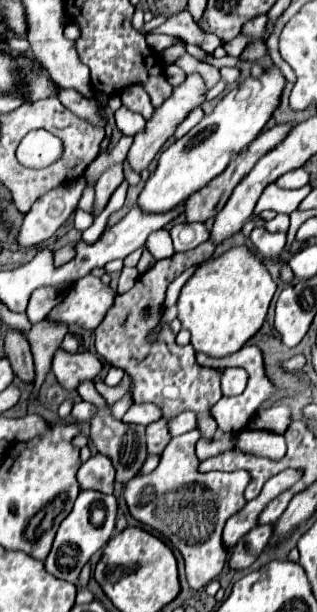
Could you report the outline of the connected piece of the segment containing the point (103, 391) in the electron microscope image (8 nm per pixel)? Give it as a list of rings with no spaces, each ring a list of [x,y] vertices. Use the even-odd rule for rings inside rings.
[[[124,374],[124,380],[118,386],[107,386],[105,382],[95,382],[97,386],[97,392],[109,402],[113,404],[115,400],[119,400],[125,396],[125,394],[130,393],[130,378],[127,374]]]

